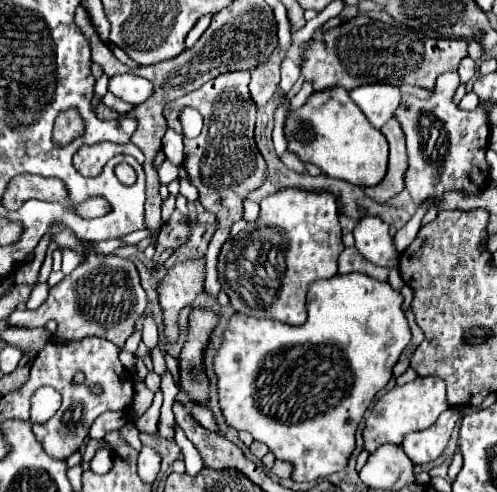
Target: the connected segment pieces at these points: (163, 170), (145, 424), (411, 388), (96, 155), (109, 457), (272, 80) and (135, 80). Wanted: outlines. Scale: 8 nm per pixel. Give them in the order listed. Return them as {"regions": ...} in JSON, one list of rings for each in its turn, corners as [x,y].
{"regions":[[[[166,159],[166,161],[160,165],[158,175],[160,175],[160,183],[168,185],[172,179],[176,179],[176,175],[178,175],[178,167],[174,167],[174,165]]],[[[160,390],[155,393],[153,403],[145,414],[138,420],[136,427],[140,432],[147,432],[154,434],[157,431],[157,424],[159,422],[160,408],[163,403],[163,395]]],[[[416,377],[410,383],[396,385],[390,389],[386,395],[378,399],[374,405],[374,411],[366,419],[366,429],[364,429],[364,449],[366,451],[376,451],[384,443],[396,443],[400,445],[406,433],[412,431],[422,431],[428,429],[442,411],[446,411],[450,405],[446,401],[446,385],[438,377]]],[[[98,143],[92,147],[80,147],[80,151],[74,155],[74,167],[84,177],[96,177],[102,171],[104,163],[108,163],[116,153],[132,155],[134,159],[144,163],[144,153],[134,143],[128,143],[128,145]]],[[[100,449],[90,461],[91,470],[103,470],[102,474],[108,473],[113,466],[113,455],[105,449]]],[[[274,61],[262,63],[262,67],[256,67],[252,71],[250,95],[256,107],[264,107],[272,99],[272,95],[278,91],[278,83],[280,83],[280,65]]],[[[124,73],[124,75],[110,77],[108,91],[124,99],[126,103],[138,105],[138,103],[144,103],[154,93],[154,85],[148,79],[142,79],[134,73]]]]}

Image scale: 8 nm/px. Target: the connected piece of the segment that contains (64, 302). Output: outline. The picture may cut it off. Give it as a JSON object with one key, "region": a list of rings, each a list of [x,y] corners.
{"region":[[[72,231],[59,232],[51,241],[80,253],[88,261],[74,269],[70,275],[66,275],[58,285],[50,287],[48,299],[36,311],[16,309],[10,315],[8,323],[18,327],[42,327],[50,319],[54,319],[58,323],[58,339],[80,339],[96,335],[124,345],[126,339],[134,333],[134,323],[140,315],[144,315],[148,303],[146,293],[140,287],[140,277],[134,263],[122,257],[108,257],[84,251],[84,241],[78,239]]]}

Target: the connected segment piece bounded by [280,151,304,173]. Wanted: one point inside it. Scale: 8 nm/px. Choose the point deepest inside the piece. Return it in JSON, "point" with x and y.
{"point":[288,158]}

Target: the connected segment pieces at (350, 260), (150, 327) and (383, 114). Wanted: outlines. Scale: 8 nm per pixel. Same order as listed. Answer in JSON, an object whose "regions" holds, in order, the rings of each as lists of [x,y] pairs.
{"regions":[[[[348,247],[348,249],[342,251],[342,255],[338,259],[338,273],[344,275],[344,273],[354,273],[354,271],[356,273],[368,273],[372,277],[372,271],[370,271],[370,267],[366,271],[366,261],[358,253],[358,249],[356,247]]],[[[152,313],[144,315],[144,329],[142,331],[144,331],[144,343],[148,345],[148,349],[154,347],[158,343],[158,325],[156,325]]],[[[362,85],[350,91],[350,97],[368,117],[368,121],[380,129],[394,117],[400,103],[400,89],[394,85]]]]}

